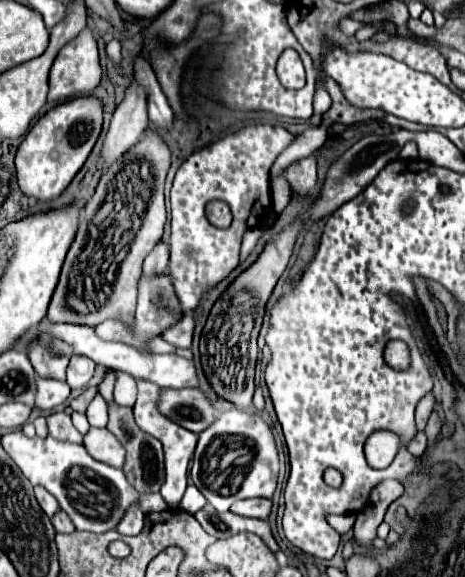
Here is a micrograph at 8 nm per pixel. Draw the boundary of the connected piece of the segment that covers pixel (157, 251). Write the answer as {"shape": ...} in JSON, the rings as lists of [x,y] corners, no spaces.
{"shape":[[[159,240],[155,244],[155,248],[149,252],[149,256],[143,262],[143,274],[145,276],[153,276],[153,274],[161,274],[165,270],[169,262],[169,246],[165,240]]]}

